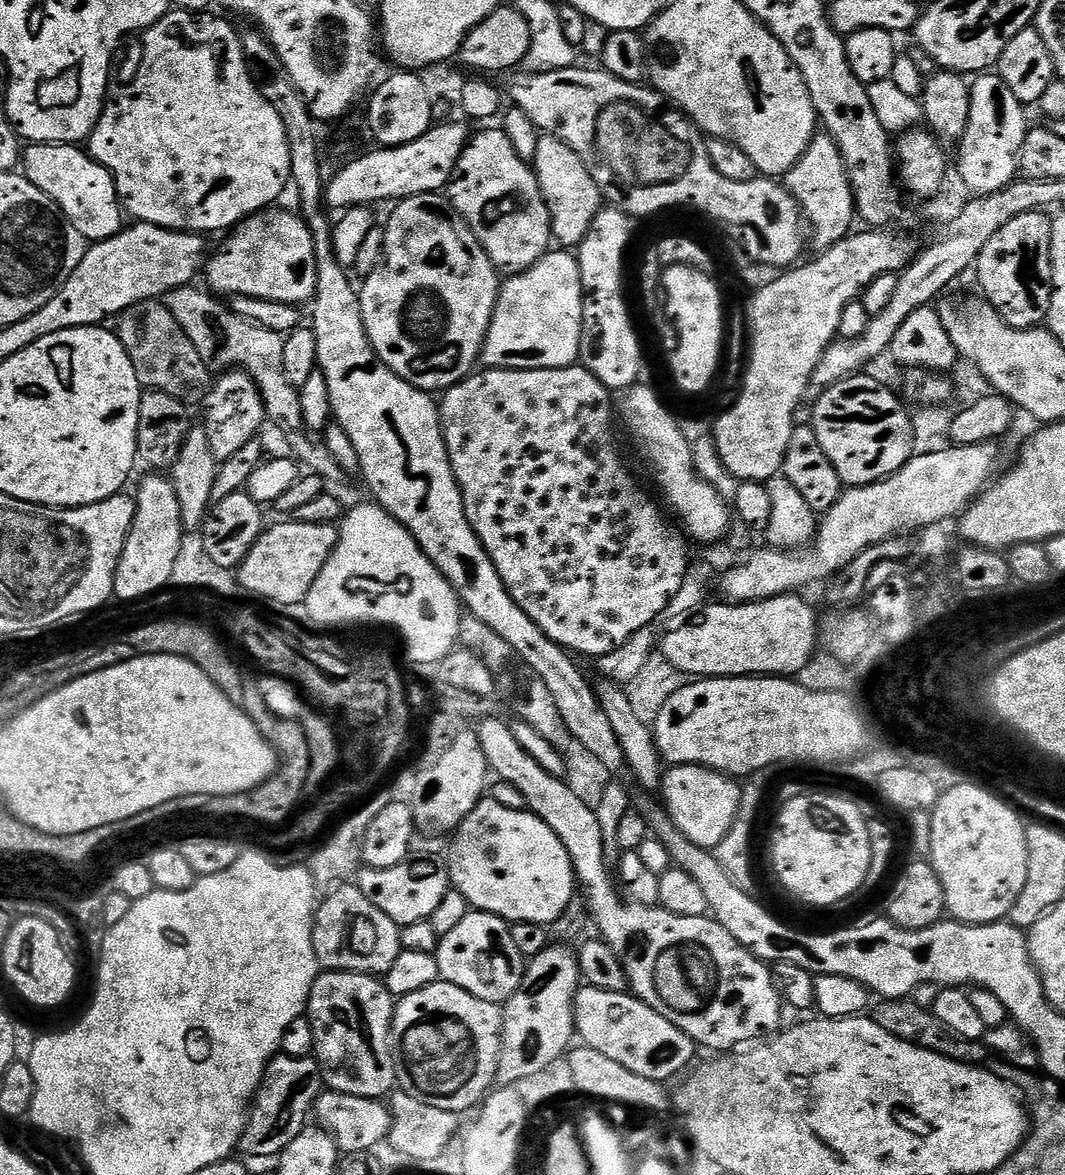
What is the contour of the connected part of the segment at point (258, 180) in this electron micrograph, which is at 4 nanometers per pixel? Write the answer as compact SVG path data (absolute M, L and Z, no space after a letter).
M173 10L167 12L158 23L143 33L144 49L140 52L140 69L137 70L136 77L133 78L132 84L126 85L125 88L109 87L108 99L104 101L104 112L86 141L88 155L110 170L123 211L137 221L173 228L176 232L209 234L208 232L220 232L223 228L235 229L236 225L248 216L275 205L279 201L276 199L283 194L284 187L289 187L292 178L290 146L286 130L282 126L282 118L278 118L278 110L274 110L274 106L270 106L270 102L262 98L256 83L250 78L248 63L240 45L241 37L238 32L236 36L235 30L223 20L225 19L223 15L220 15L221 17L208 15L204 12Z

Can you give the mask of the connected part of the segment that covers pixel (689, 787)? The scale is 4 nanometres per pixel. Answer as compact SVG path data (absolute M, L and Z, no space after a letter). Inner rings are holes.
M678 764L665 771L662 781L662 793L664 792L662 803L671 814L678 830L682 830L682 834L686 834L686 838L690 838L690 842L714 850L718 846L718 842L722 842L722 838L726 838L726 834L738 814L741 791L741 785L733 777L725 776L722 772L714 772L711 768L701 768L699 764Z

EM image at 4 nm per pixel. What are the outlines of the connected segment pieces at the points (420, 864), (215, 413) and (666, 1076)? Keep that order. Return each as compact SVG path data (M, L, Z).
M409 859L398 866L390 866L390 870L374 870L361 867L358 873L358 886L382 914L386 914L398 925L413 924L423 920L431 920L434 910L442 903L442 898L448 893L447 863L436 860Z
M243 370L226 371L207 389L208 397L204 400L204 420L202 426L206 430L206 442L210 442L210 450L218 462L234 458L246 442L257 439L260 435L260 428L266 423L264 414L264 399L260 393L260 387L254 383L251 376L247 376Z
M582 986L576 991L574 1022L575 1035L579 1039L580 1036L584 1039L581 1040L583 1047L598 1050L598 1054L606 1054L606 1058L626 1066L630 1074L642 1074L642 1078L650 1078L657 1082L669 1082L668 1080L674 1079L684 1067L687 1069L693 1063L691 1060L695 1058L696 1052L698 1053L698 1045L685 1032L678 1030L678 1026L674 1026L670 1018L662 1018L658 1010L646 1006L646 1002L642 1002L640 997L631 991L611 992Z

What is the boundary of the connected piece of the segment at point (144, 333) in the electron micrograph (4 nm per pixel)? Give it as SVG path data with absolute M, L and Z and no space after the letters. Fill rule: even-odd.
M163 301L136 303L122 312L117 321L116 333L134 366L135 377L143 389L168 393L183 399L184 388L207 389L212 372L202 361L188 336L164 305Z

